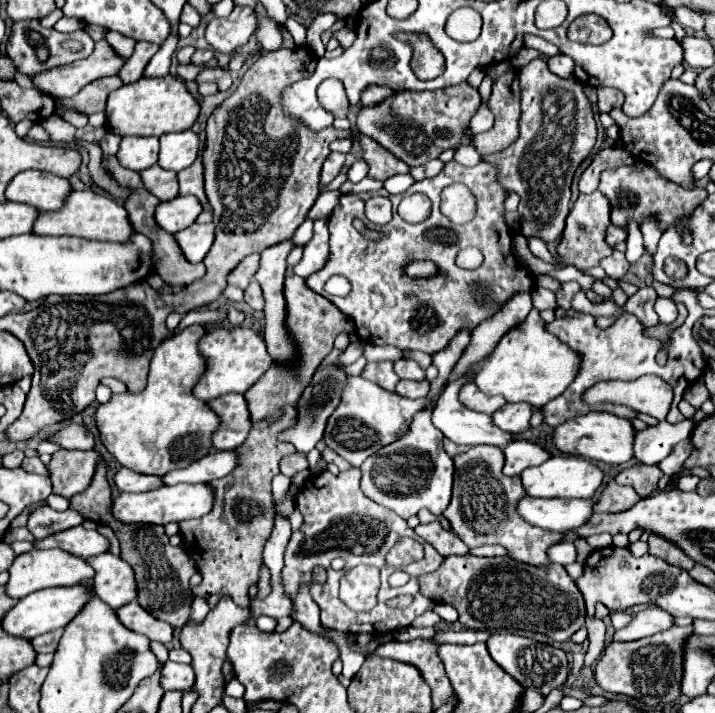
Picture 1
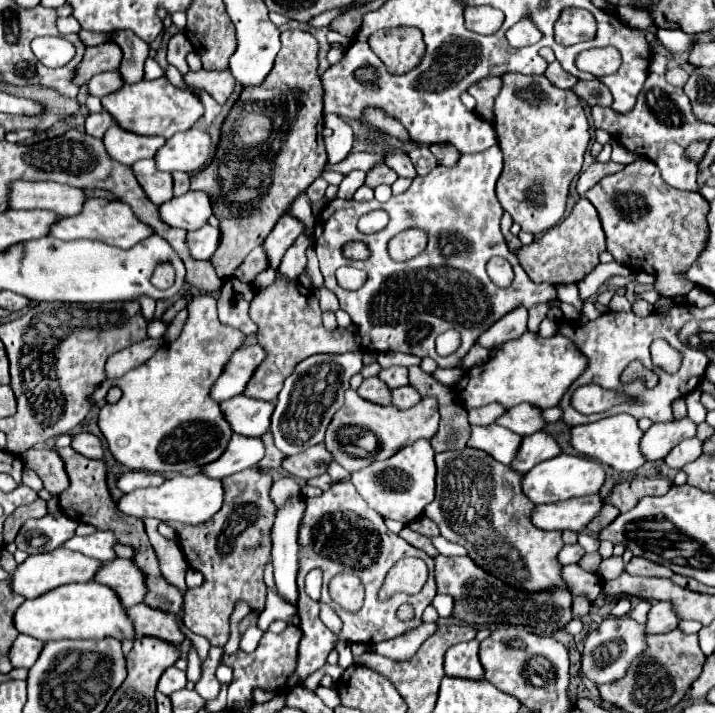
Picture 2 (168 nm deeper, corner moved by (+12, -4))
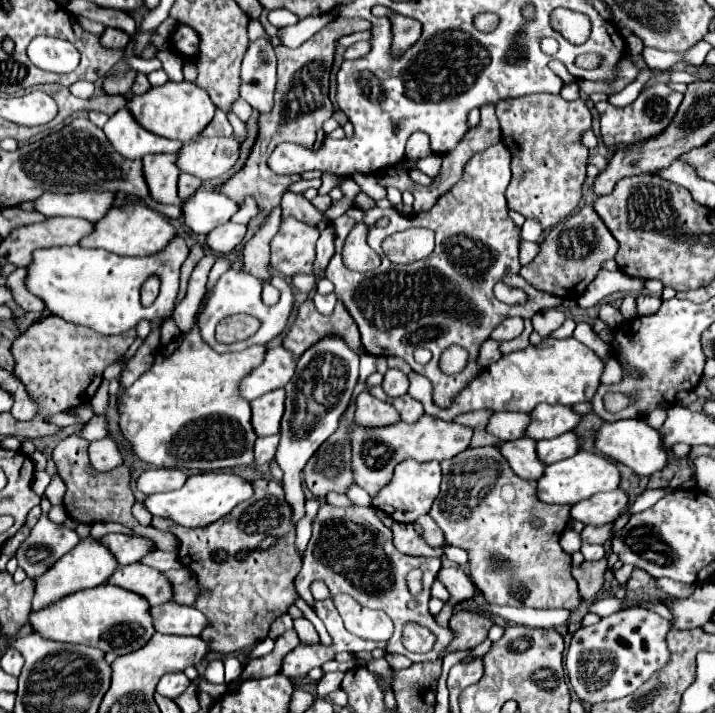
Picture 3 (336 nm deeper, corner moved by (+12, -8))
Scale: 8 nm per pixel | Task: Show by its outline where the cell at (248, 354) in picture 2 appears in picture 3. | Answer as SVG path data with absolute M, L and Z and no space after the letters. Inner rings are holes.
M282 346L270 348L264 354L264 362L242 378L238 392L244 400L252 400L270 390L284 388L286 382L292 378L294 368L296 368L296 360L286 348Z

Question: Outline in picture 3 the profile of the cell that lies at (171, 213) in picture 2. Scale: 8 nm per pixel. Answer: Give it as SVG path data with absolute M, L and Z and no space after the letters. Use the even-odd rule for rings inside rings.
M198 190L182 204L184 224L194 234L208 234L216 226L230 220L230 216L238 210L238 206L218 192Z

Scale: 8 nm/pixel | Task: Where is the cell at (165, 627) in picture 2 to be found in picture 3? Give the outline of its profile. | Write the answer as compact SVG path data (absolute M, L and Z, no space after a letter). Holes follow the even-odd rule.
M174 602L154 606L150 610L154 618L154 630L174 636L198 636L206 626L206 618L194 606L180 606Z

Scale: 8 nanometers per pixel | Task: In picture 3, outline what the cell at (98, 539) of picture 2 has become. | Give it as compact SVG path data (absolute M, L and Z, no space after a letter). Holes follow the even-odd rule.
M106 534L100 538L100 542L104 542L104 546L112 552L118 566L128 566L128 564L138 562L152 548L150 540L136 538L136 536L124 536L124 534Z

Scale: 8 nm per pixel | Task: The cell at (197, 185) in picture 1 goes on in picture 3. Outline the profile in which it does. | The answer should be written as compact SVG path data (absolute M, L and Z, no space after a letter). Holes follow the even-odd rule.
M180 174L180 178L178 178L178 196L180 196L180 200L184 202L186 198L190 198L200 188L200 184L202 184L202 180L192 178L192 174Z

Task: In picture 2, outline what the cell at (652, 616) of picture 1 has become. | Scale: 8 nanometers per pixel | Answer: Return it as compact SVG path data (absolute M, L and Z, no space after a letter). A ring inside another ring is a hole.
M654 602L648 614L648 622L646 622L648 634L664 634L678 628L678 624L680 624L680 618L672 602Z

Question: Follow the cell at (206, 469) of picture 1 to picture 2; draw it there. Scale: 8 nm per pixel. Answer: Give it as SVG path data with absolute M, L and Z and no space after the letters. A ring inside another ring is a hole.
M234 434L220 460L212 462L210 466L204 466L204 474L222 480L230 474L256 466L262 458L264 458L262 438L244 438L240 434Z

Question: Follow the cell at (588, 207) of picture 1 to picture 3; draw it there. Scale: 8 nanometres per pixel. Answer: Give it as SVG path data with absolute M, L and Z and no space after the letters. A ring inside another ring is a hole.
M584 206L546 234L540 244L540 252L530 264L522 266L520 274L538 290L556 294L560 298L578 300L588 284L596 278L602 262L614 258L616 250L616 238L608 234L608 228L604 222L600 222L600 216L594 212L594 208Z

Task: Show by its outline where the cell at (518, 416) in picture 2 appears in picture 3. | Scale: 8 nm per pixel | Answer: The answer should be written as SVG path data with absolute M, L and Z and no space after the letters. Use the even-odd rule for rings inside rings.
M538 404L530 412L530 424L524 430L524 436L532 440L544 440L544 438L556 438L564 432L574 430L580 416L572 412L568 406L550 406L550 404Z

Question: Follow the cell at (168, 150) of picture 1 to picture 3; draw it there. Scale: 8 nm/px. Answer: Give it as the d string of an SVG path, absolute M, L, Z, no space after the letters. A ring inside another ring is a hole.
M198 136L186 142L176 158L180 172L188 172L200 180L212 180L226 174L238 158L238 140Z

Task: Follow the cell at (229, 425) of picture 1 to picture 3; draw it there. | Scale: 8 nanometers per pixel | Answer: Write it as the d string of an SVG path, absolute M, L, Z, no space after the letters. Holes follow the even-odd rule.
M272 390L250 402L252 428L256 436L272 436L280 432L280 418L284 412L284 390Z

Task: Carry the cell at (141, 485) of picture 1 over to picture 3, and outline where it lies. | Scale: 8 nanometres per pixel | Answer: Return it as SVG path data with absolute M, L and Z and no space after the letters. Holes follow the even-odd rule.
M150 468L138 476L136 488L144 494L170 492L180 488L186 482L186 478L188 476L178 468Z

